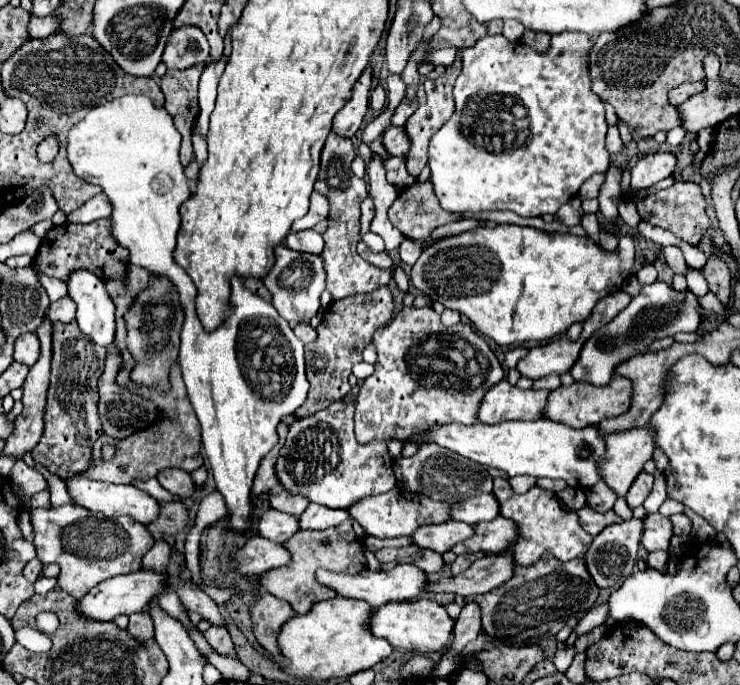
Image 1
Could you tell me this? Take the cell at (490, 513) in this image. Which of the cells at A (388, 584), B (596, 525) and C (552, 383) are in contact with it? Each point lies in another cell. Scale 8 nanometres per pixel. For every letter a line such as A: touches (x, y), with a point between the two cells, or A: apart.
A: apart
B: apart
C: apart

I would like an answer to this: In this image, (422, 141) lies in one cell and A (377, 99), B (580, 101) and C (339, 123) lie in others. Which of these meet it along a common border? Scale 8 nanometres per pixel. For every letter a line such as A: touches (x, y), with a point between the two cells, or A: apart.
A: apart
B: touches (451, 114)
C: apart

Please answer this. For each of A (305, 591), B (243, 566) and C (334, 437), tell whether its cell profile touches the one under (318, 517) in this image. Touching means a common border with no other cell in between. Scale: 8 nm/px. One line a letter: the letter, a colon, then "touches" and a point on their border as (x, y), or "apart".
A: touches (325, 528)
B: apart
C: touches (327, 506)

